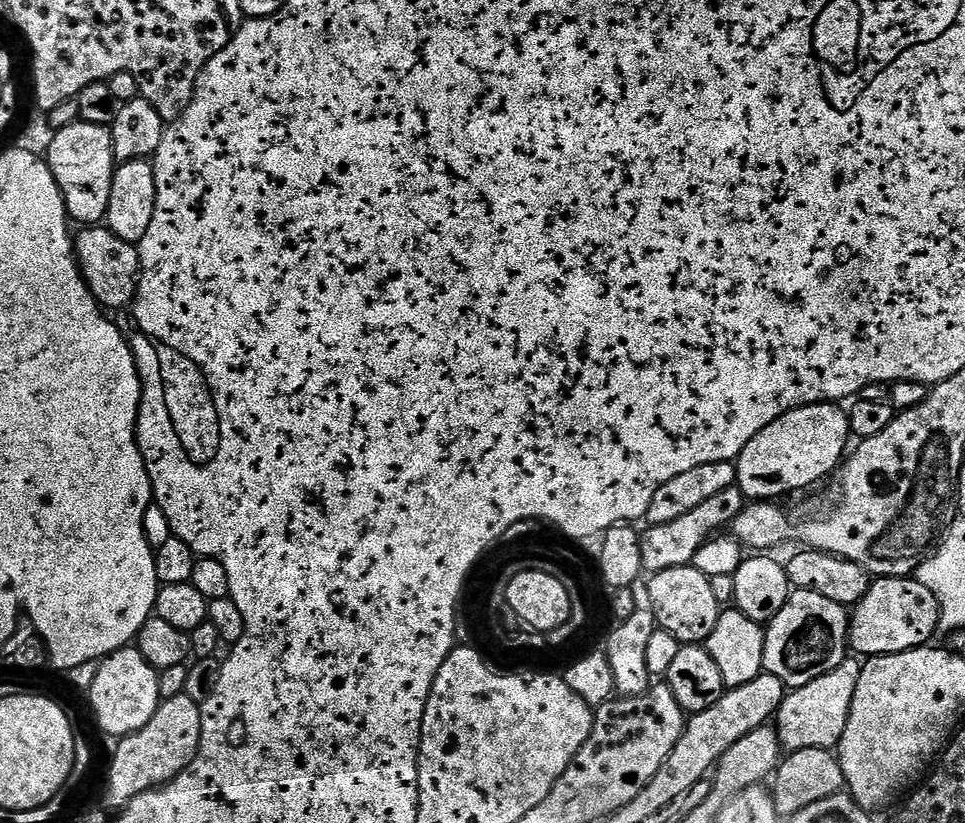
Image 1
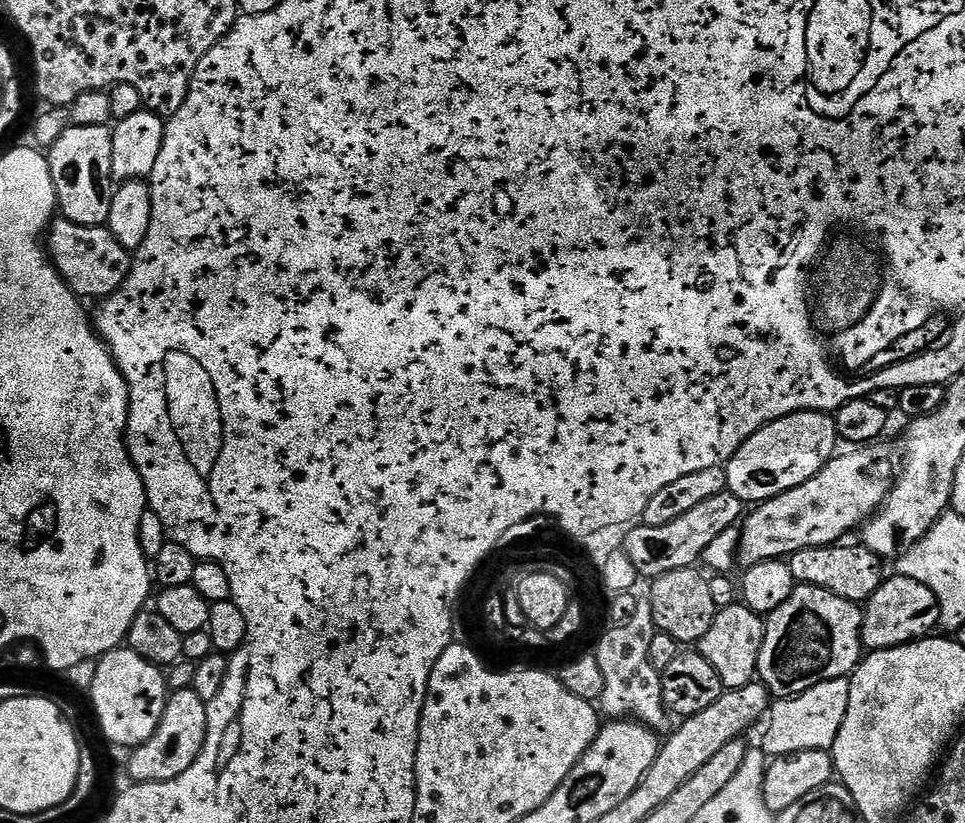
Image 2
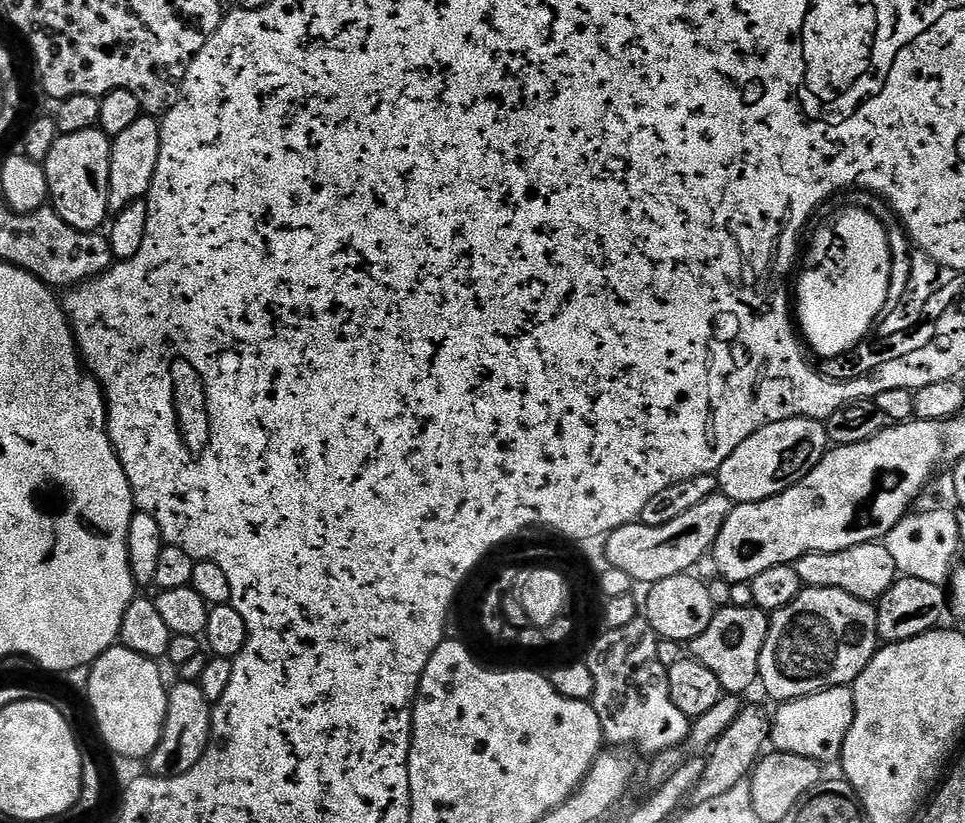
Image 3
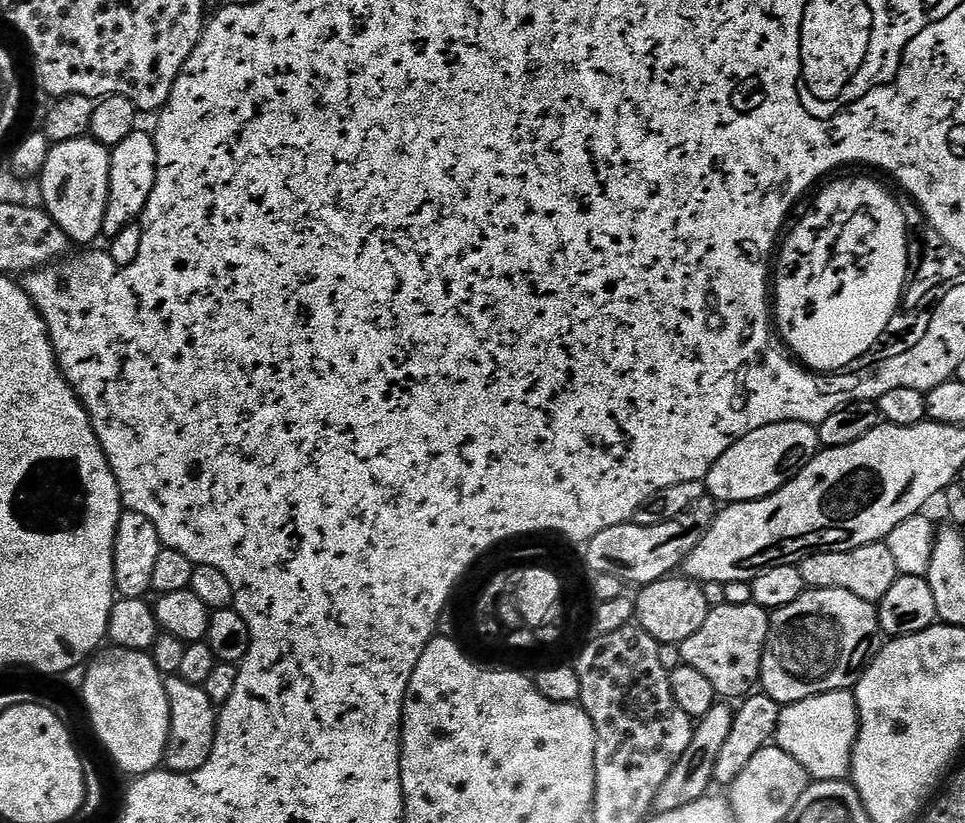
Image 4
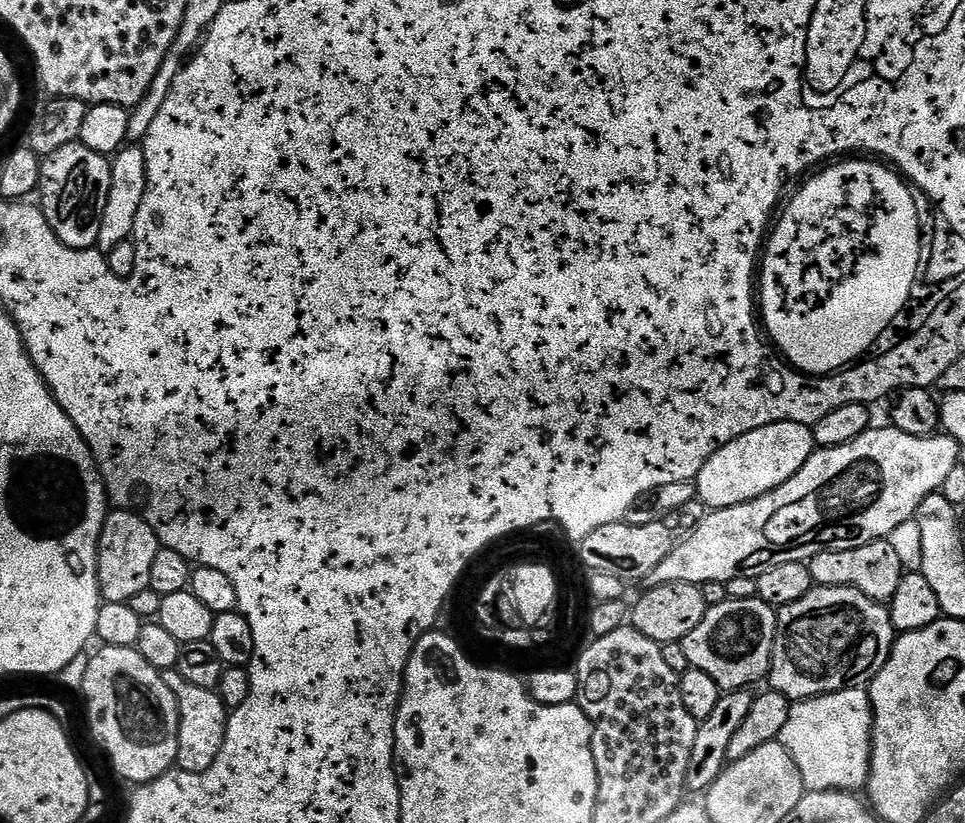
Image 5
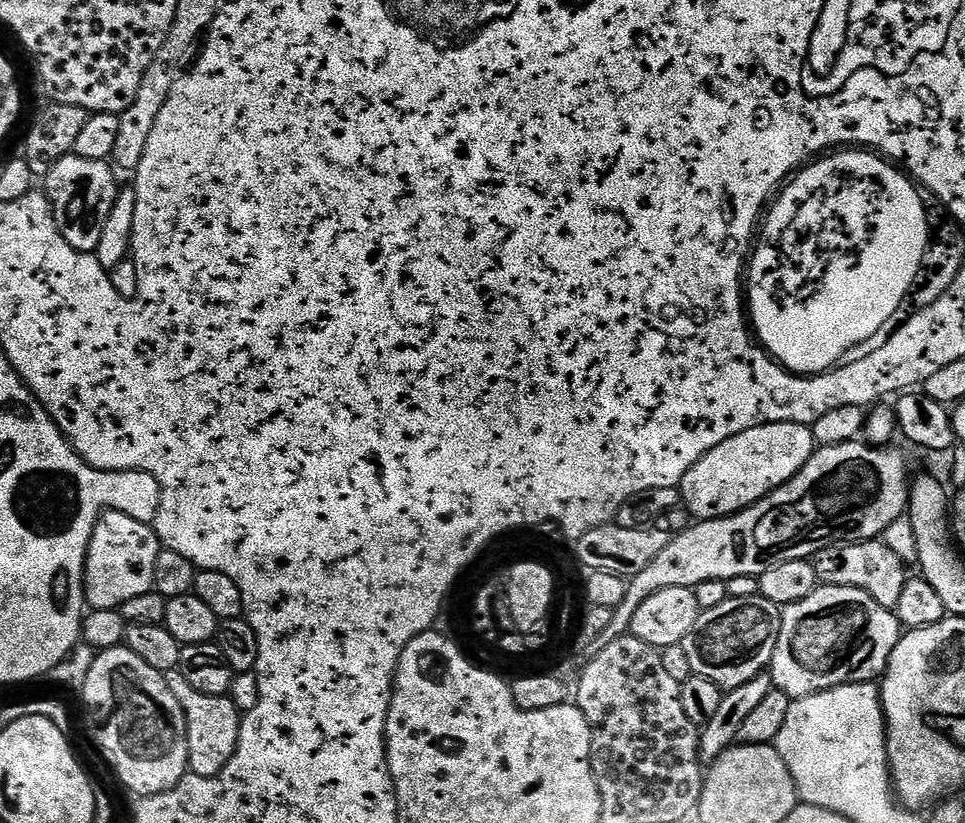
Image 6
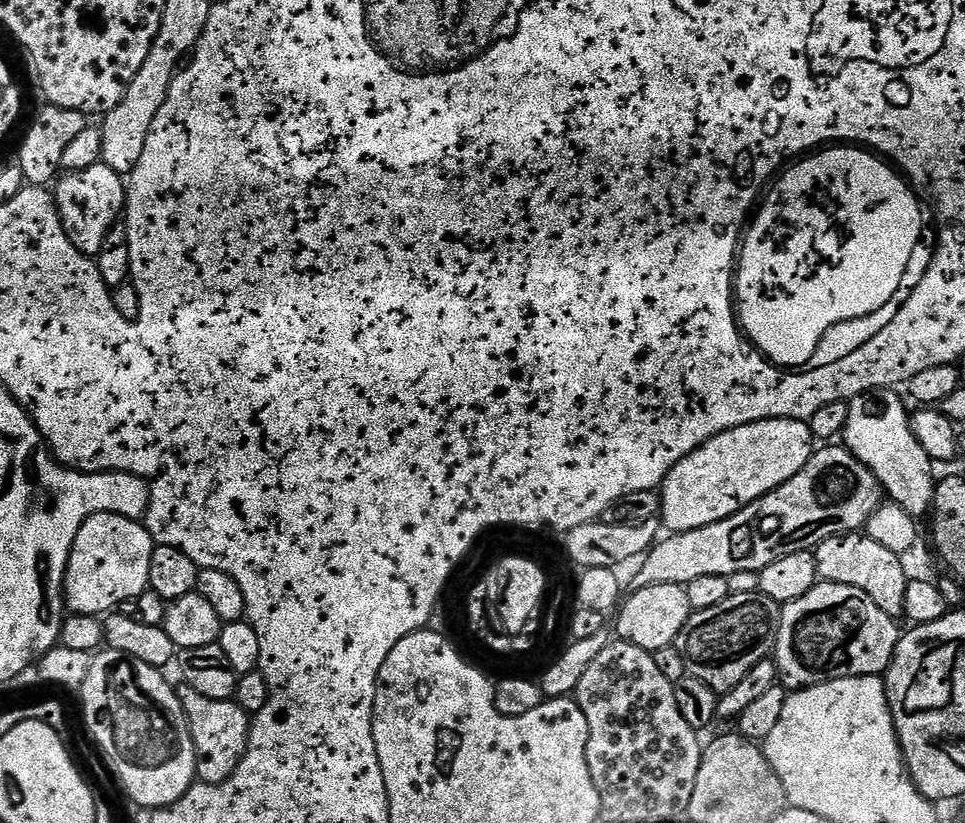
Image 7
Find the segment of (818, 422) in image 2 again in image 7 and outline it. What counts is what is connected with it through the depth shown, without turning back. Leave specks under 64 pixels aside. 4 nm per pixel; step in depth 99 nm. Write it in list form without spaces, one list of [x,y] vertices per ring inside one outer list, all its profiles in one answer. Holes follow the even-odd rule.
[[[759,420],[726,430],[672,467],[659,489],[659,519],[672,534],[722,522],[794,478],[813,451],[812,429],[802,420]]]

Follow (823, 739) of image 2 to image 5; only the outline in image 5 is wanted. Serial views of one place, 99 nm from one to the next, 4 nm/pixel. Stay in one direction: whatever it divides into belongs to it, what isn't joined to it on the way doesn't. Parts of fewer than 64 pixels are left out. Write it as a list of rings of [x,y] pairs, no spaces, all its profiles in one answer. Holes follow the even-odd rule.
[[[844,688],[841,692],[827,692],[824,696],[811,696],[809,700],[793,703],[779,741],[786,746],[790,758],[794,758],[807,791],[855,793],[863,789],[872,770],[872,699],[868,696],[868,688]]]

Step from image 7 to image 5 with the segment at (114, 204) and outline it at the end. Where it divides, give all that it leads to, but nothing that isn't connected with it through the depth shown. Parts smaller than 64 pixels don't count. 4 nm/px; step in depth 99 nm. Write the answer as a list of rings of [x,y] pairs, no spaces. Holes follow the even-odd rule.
[[[82,143],[62,146],[62,150],[54,150],[54,154],[43,157],[38,204],[44,209],[48,225],[67,248],[96,248],[98,230],[102,230],[102,210],[106,210],[106,194],[110,194],[111,181],[109,157],[90,150]]]

